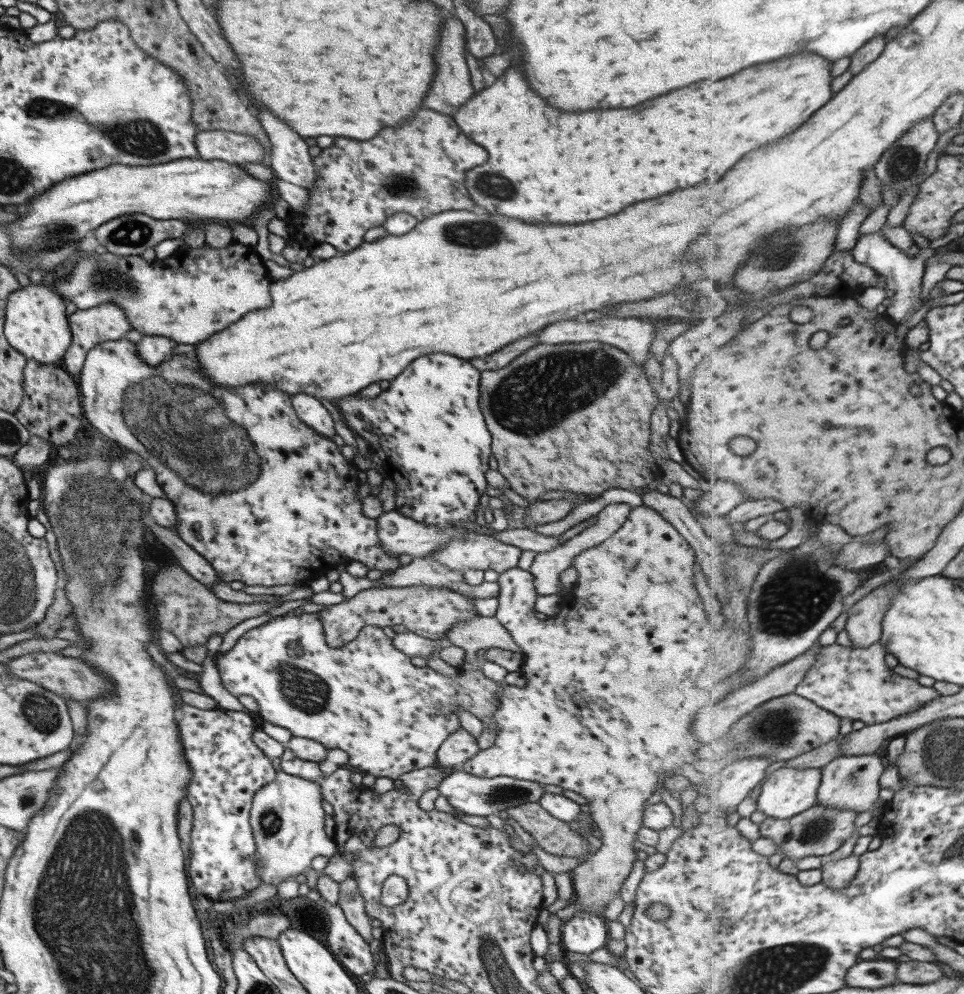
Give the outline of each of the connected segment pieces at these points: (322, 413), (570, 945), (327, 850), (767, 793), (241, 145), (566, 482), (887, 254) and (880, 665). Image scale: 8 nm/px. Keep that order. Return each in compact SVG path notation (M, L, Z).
M302 392L295 394L292 396L291 406L295 408L300 420L303 420L304 424L307 424L313 431L329 439L336 434L330 413L315 396Z
M577 912L564 921L560 944L564 950L590 954L607 943L608 921L589 912Z
M278 771L276 778L256 791L250 811L250 824L256 841L257 862L256 874L261 883L273 884L276 888L284 880L305 874L311 869L311 860L316 856L331 858L339 852L336 841L324 831L326 814L322 809L323 792L321 784L306 780L304 777L294 776L284 771Z
M782 767L766 777L762 794L758 798L760 810L768 817L782 820L796 817L818 804L822 783L823 768Z
M217 130L200 131L196 134L196 149L202 160L225 160L229 163L264 163L264 146L244 134Z
M579 342L566 344L538 344L523 352L512 360L508 366L498 370L484 370L480 376L479 407L484 415L485 423L491 432L491 454L498 462L498 472L504 476L507 486L516 494L526 498L531 504L540 502L538 496L547 490L562 490L562 492L576 492L587 496L599 496L611 488L634 490L646 487L660 476L660 463L652 457L648 445L651 444L651 416L658 406L659 399L655 390L648 382L642 366L638 366L631 356L622 352L618 347L603 342Z
M881 230L881 233L879 231L860 237L857 247L854 249L854 255L858 262L875 268L880 275L888 280L886 288L892 295L893 303L888 307L886 316L891 317L896 324L906 323L908 318L923 306L922 284L924 284L924 274L927 273L924 262L935 255L936 251L930 247L923 250L920 249L919 254L912 259L906 252L894 246L888 238L886 240L884 235Z
M881 642L870 648L853 648L834 643L823 649L816 666L807 674L796 692L842 718L880 725L916 712L943 696L936 687L920 684L919 679L896 674L886 662L886 654L890 652Z

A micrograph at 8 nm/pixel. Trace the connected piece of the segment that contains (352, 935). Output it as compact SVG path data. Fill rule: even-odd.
M338 904L328 909L330 928L328 946L330 952L340 964L351 974L364 976L375 970L374 956L370 945L362 935L346 920L343 910Z

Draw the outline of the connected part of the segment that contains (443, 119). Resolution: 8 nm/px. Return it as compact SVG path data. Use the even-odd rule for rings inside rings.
M420 110L416 114L416 120L410 120L400 128L384 128L384 132L372 140L334 138L332 146L313 158L318 179L315 186L308 188L311 194L309 204L301 212L292 211L289 220L295 229L290 240L309 246L328 243L336 250L348 252L362 245L367 230L382 226L389 216L397 212L411 214L420 221L439 211L472 210L477 204L474 204L466 190L464 176L470 168L480 166L486 160L488 152L464 136L452 117L442 116L432 110Z

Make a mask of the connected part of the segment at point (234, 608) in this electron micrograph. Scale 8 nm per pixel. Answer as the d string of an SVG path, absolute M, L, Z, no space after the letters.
M166 565L150 581L149 592L152 605L157 611L160 629L176 636L183 647L207 644L213 635L222 638L230 629L244 622L266 614L280 605L272 603L234 604L220 600L216 594L199 580L192 578L181 566Z

